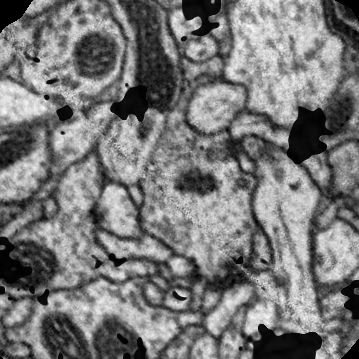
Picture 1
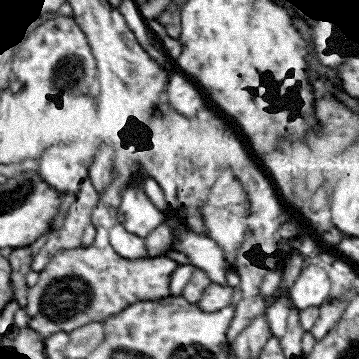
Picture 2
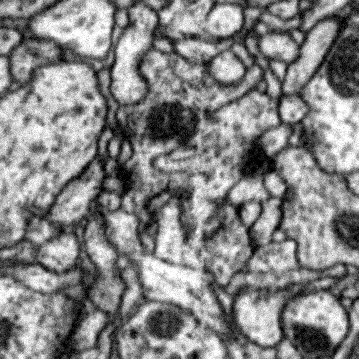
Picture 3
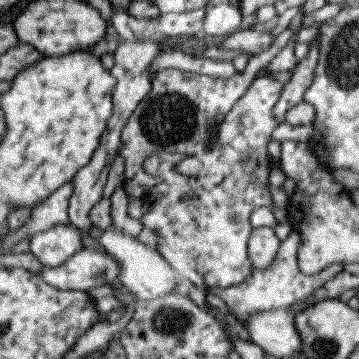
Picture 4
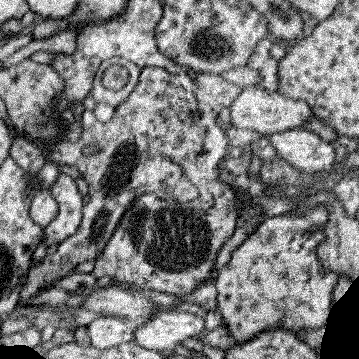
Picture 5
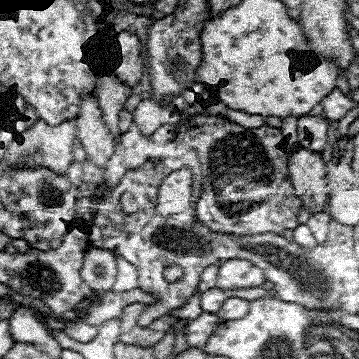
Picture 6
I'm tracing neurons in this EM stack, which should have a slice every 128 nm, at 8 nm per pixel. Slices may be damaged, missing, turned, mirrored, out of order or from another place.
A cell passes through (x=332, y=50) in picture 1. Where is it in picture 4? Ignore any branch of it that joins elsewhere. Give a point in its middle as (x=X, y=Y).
(x=55, y=114)

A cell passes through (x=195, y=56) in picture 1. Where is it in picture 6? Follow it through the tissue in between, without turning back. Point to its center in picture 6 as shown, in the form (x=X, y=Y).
(x=168, y=4)

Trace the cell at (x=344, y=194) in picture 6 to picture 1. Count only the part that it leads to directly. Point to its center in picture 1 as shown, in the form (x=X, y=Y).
(x=260, y=318)

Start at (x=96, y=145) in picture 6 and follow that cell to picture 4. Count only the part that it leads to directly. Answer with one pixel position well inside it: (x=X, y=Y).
(x=90, y=269)

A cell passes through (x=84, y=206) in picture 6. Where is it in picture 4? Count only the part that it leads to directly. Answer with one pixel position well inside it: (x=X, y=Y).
(x=282, y=287)

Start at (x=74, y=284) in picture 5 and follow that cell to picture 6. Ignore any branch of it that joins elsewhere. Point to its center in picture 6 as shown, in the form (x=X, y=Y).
(x=303, y=236)

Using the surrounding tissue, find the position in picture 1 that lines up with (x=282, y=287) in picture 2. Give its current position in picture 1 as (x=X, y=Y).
(x=230, y=313)

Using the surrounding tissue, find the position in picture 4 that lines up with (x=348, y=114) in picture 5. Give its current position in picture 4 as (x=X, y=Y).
(x=29, y=279)

